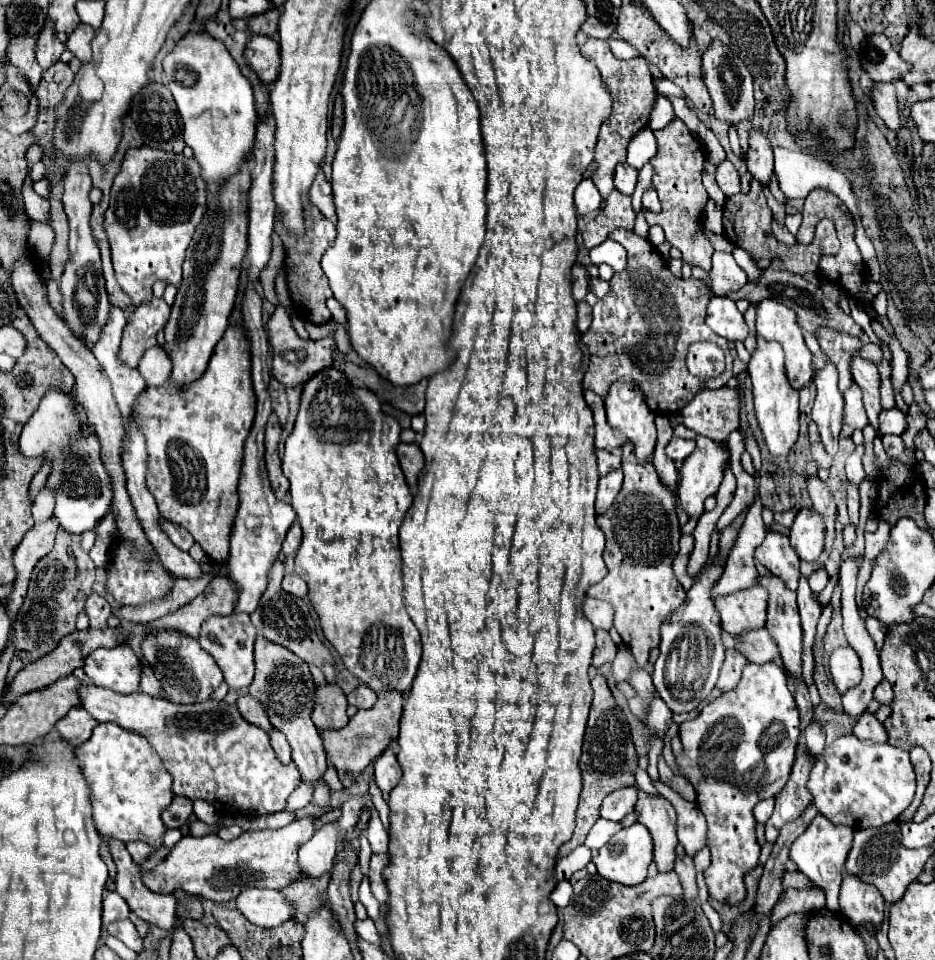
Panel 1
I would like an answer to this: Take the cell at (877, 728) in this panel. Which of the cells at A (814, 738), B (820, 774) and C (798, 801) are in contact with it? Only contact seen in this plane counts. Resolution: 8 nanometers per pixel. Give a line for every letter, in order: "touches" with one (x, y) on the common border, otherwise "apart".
A: apart
B: touches (868, 739)
C: apart

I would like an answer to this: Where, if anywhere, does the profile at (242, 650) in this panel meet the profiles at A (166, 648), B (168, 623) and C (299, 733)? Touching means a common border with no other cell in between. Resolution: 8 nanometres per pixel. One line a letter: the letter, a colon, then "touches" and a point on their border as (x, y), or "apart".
A: touches (213, 658)
B: touches (208, 618)
C: touches (253, 662)

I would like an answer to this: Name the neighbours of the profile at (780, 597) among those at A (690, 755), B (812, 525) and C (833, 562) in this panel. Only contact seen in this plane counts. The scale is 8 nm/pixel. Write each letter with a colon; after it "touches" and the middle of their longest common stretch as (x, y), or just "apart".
A: touches (784, 669)
B: apart
C: apart

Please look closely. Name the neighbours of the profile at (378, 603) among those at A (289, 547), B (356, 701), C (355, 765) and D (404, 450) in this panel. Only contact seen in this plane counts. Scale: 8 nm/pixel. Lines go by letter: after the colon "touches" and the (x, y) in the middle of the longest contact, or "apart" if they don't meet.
A: touches (301, 537)
B: touches (370, 687)
C: touches (393, 690)
D: touches (401, 469)

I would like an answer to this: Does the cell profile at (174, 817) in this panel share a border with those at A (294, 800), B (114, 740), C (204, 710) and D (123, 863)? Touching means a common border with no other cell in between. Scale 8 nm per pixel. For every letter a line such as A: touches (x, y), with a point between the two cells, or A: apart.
A: apart
B: touches (163, 811)
C: touches (184, 797)
D: apart

